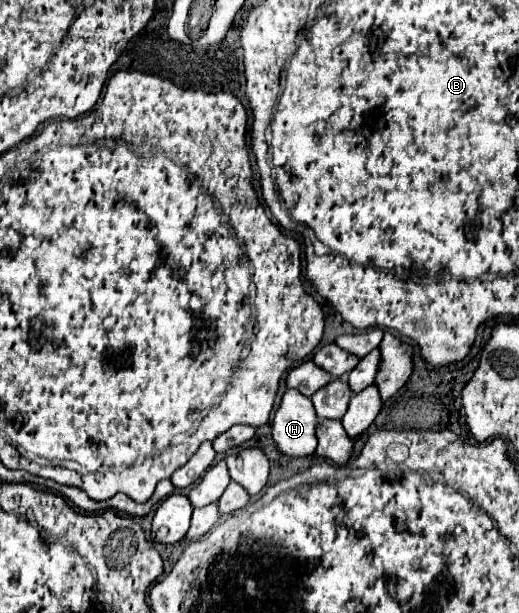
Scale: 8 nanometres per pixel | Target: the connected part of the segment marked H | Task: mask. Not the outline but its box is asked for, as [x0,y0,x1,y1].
[272,390,316,456]

